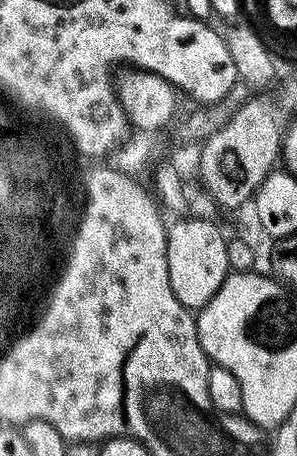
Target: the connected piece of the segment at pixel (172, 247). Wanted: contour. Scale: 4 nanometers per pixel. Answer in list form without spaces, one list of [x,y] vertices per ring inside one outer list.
[[[201,216],[177,218],[168,225],[167,238],[167,274],[175,298],[184,308],[200,310],[215,298],[219,286],[231,271],[227,262],[229,240],[211,221]]]

